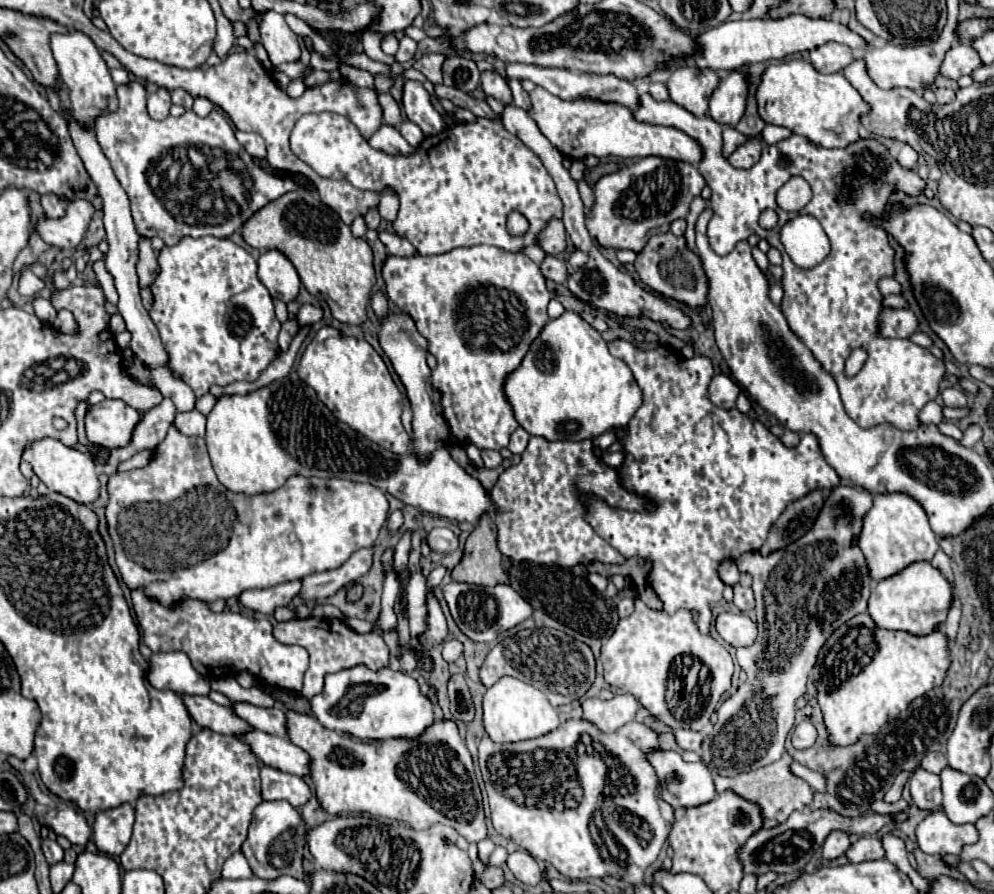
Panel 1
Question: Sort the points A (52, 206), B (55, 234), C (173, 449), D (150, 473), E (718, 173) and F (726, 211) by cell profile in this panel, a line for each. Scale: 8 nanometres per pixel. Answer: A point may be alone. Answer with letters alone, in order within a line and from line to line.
A
B
C D
E F

